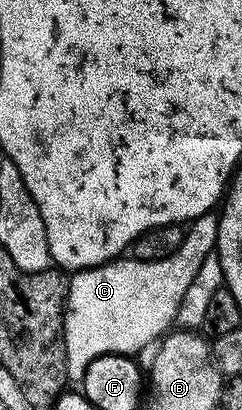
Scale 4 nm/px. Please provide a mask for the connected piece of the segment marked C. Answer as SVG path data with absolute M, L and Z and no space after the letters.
M204 213L196 217L185 230L182 246L160 260L134 260L119 257L94 268L77 270L69 278L67 307L64 315L64 342L67 353L67 375L71 382L79 382L91 361L106 354L135 356L136 352L159 340L172 326L190 287L193 285L206 257L215 250L217 214Z

